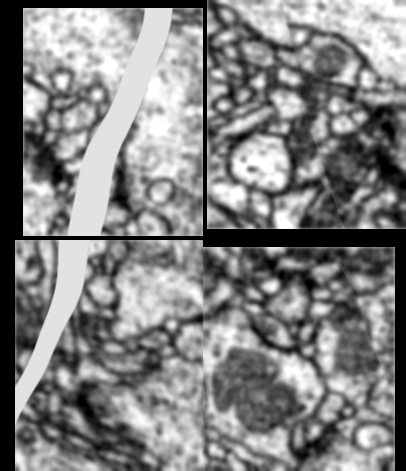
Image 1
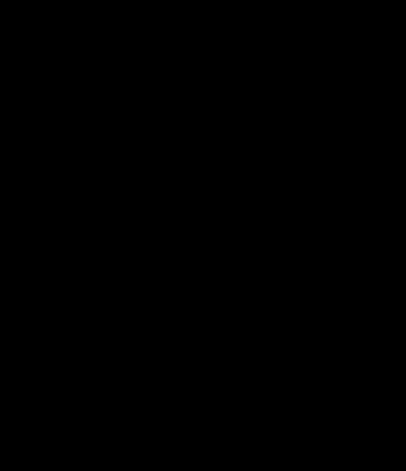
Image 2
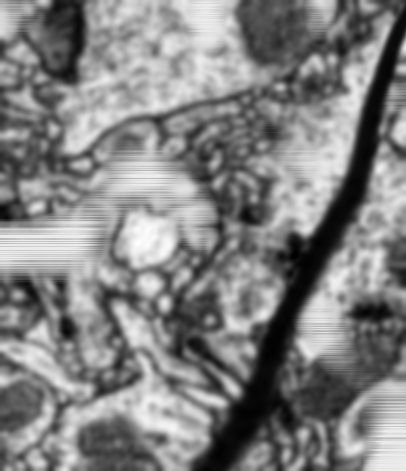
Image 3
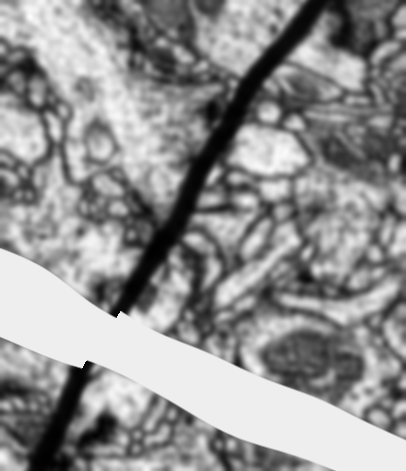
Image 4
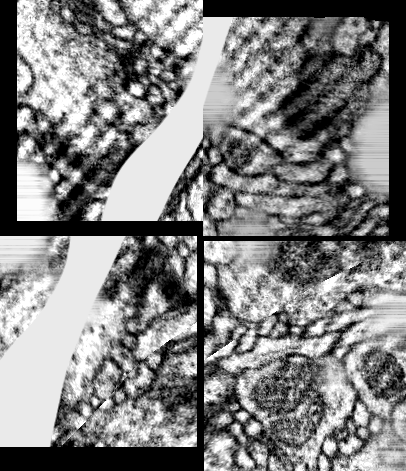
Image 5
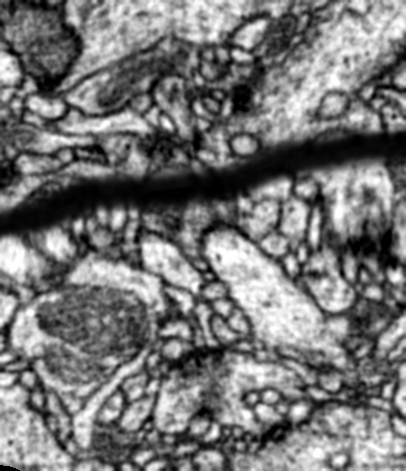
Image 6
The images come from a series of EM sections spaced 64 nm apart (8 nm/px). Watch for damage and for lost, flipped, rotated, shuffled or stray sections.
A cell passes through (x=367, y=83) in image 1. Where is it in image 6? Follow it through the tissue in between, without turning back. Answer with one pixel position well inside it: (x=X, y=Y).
(x=50, y=109)

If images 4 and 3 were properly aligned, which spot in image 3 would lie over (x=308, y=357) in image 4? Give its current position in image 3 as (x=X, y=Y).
(x=120, y=435)

